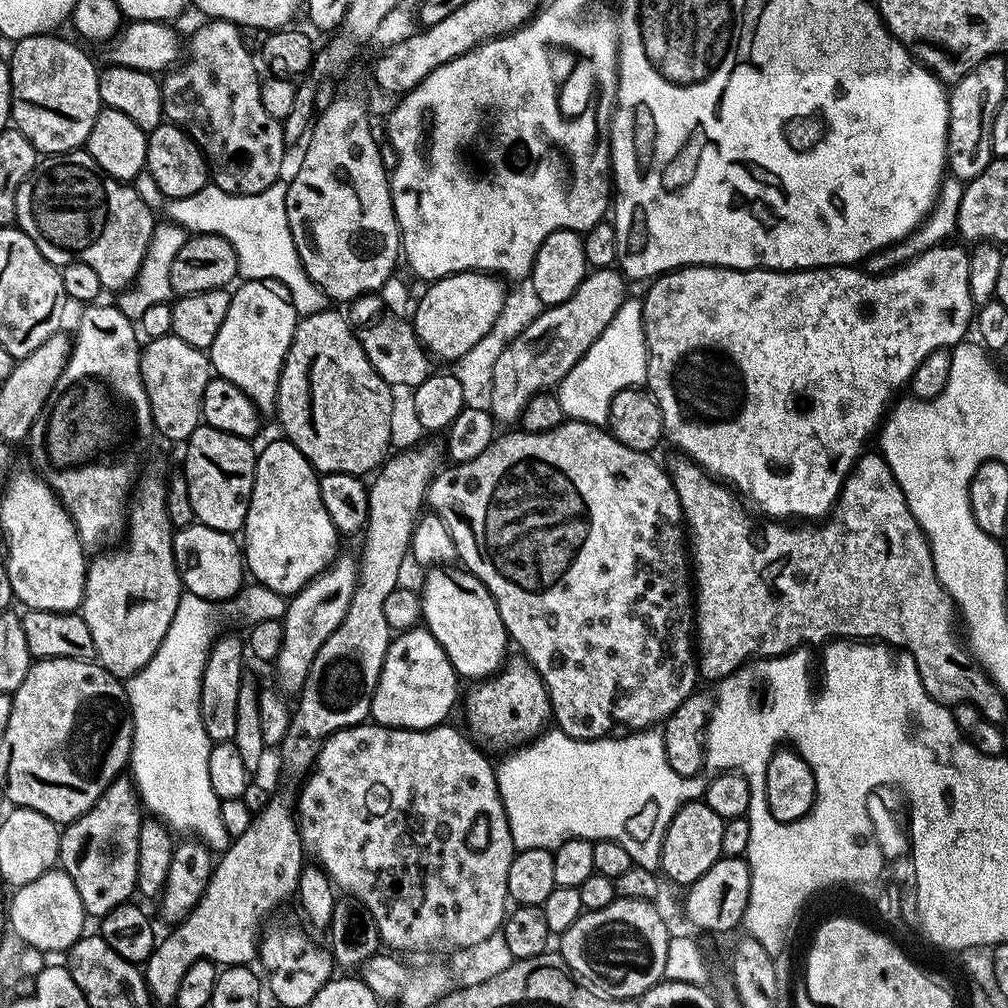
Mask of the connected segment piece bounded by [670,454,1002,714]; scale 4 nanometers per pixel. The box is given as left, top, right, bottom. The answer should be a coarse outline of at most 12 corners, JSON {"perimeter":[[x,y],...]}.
{"perimeter":[[883,455],[823,522],[670,467],[698,672],[833,638],[909,652],[939,704],[1002,697]]}

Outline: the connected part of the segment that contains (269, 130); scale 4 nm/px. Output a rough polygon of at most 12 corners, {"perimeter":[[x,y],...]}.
{"perimeter":[[211,18],[160,80],[211,183],[281,179],[284,126],[240,25]]}

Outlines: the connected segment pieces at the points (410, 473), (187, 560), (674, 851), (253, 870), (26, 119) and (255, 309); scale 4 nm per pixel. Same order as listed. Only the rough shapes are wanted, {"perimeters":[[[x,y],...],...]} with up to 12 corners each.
{"perimeters":[[[391,455],[369,485],[359,578],[314,654],[280,760],[311,769],[335,732],[369,719],[401,583],[436,472]],[[194,522],[173,531],[183,587],[227,602],[245,587],[233,533]],[[689,800],[667,817],[663,879],[687,886],[720,860],[724,821]],[[273,795],[143,965],[157,1005],[194,962],[251,965],[306,849]],[[15,41],[11,123],[37,153],[87,145],[100,72],[79,43]],[[244,280],[208,359],[260,413],[276,407],[298,317]]]}

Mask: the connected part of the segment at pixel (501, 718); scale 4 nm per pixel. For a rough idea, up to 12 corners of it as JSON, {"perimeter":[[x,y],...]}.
{"perimeter":[[523,658],[473,683],[467,731],[512,750],[549,727],[552,703]]}

